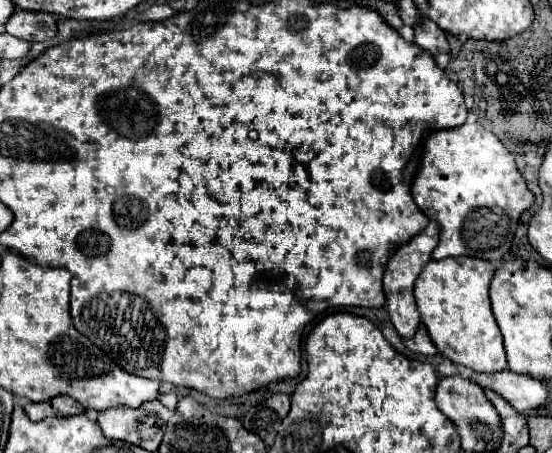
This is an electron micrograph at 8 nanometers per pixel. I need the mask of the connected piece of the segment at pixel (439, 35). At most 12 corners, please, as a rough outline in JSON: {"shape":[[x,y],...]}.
{"shape":[[427,18],[415,42],[433,56],[449,52],[445,32]]}

